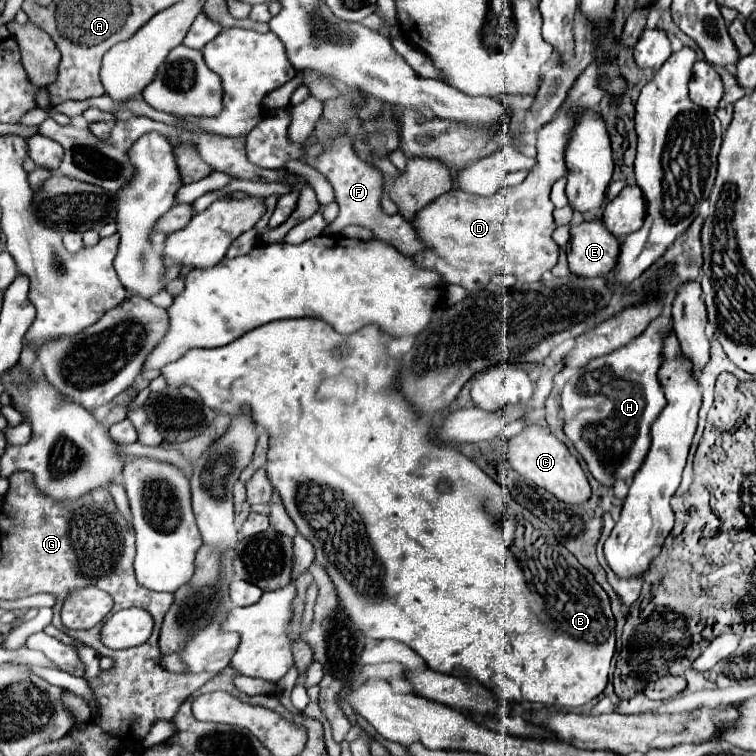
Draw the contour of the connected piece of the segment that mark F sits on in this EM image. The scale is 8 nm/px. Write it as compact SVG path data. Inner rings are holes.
M340 137L330 143L330 147L318 155L316 159L308 159L308 165L318 169L334 187L336 193L336 203L340 205L338 217L324 229L324 233L340 233L346 225L362 225L374 231L376 239L382 239L396 247L402 255L420 255L426 251L426 245L422 239L418 239L414 227L406 221L400 219L400 215L386 215L380 207L380 197L382 197L382 173L374 171L368 163L362 163L354 151L350 151L350 137Z

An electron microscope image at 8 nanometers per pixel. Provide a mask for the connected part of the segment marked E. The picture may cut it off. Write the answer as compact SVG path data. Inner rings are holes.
M600 221L572 225L570 235L566 253L574 275L598 277L614 271L620 255L620 241L610 235Z

